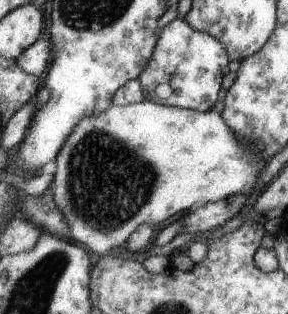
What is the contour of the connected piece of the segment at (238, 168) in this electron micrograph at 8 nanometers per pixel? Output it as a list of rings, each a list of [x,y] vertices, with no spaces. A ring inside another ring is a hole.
[[[149,99],[126,106],[113,104],[107,111],[99,115],[84,117],[78,122],[72,134],[69,135],[55,160],[57,167],[52,180],[52,194],[55,196],[56,206],[63,212],[64,218],[68,220],[69,238],[89,247],[89,251],[93,251],[93,259],[97,259],[97,261],[104,254],[108,254],[111,249],[123,245],[125,241],[127,242],[142,224],[154,227],[154,225],[159,225],[159,223],[171,219],[173,215],[195,211],[207,202],[231,198],[232,195],[241,192],[250,192],[256,184],[261,169],[269,163],[269,160],[264,159],[264,154],[260,151],[260,148],[256,147],[256,144],[245,144],[236,137],[221,114],[215,111],[198,112],[176,108],[175,106],[166,106],[165,104],[156,104]]]

